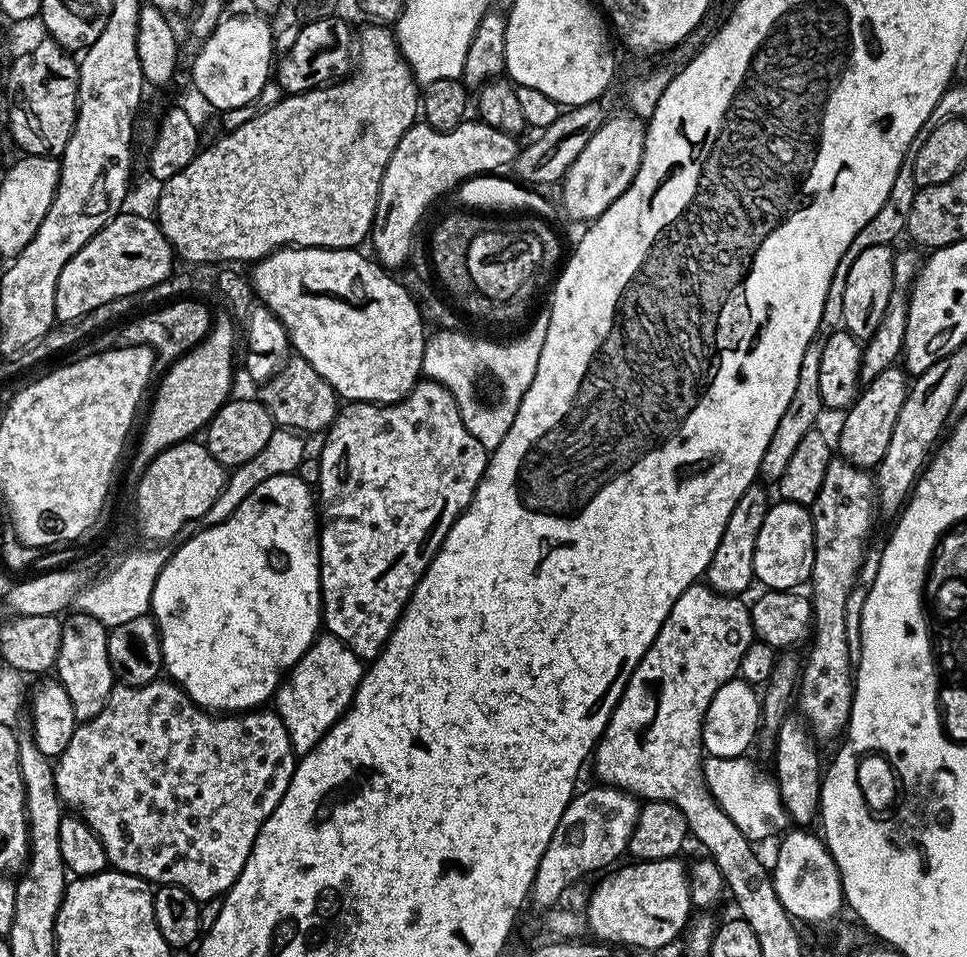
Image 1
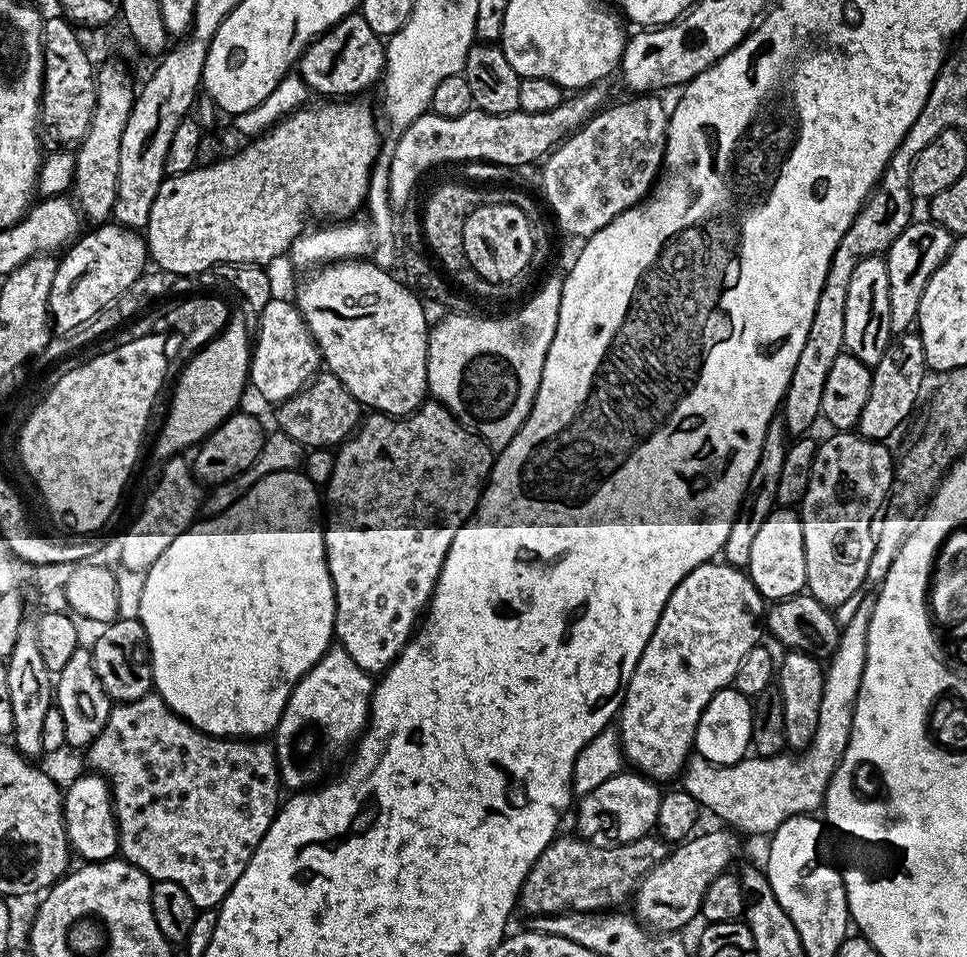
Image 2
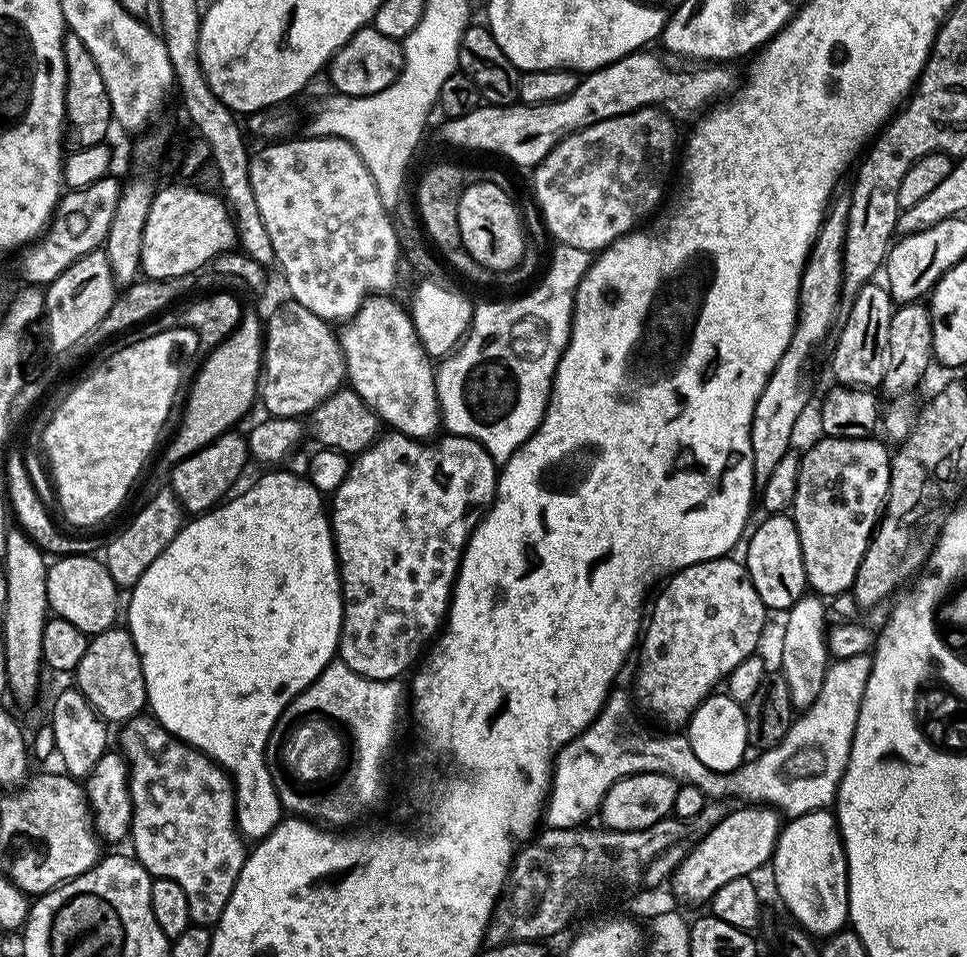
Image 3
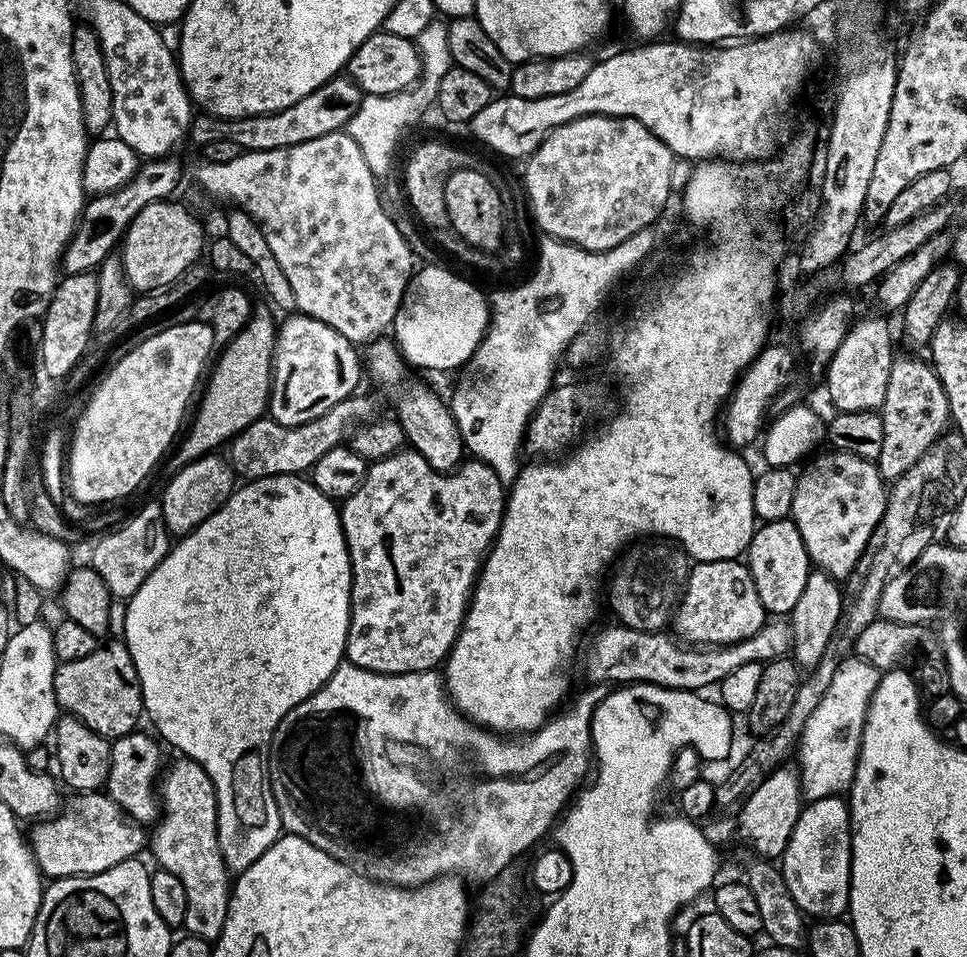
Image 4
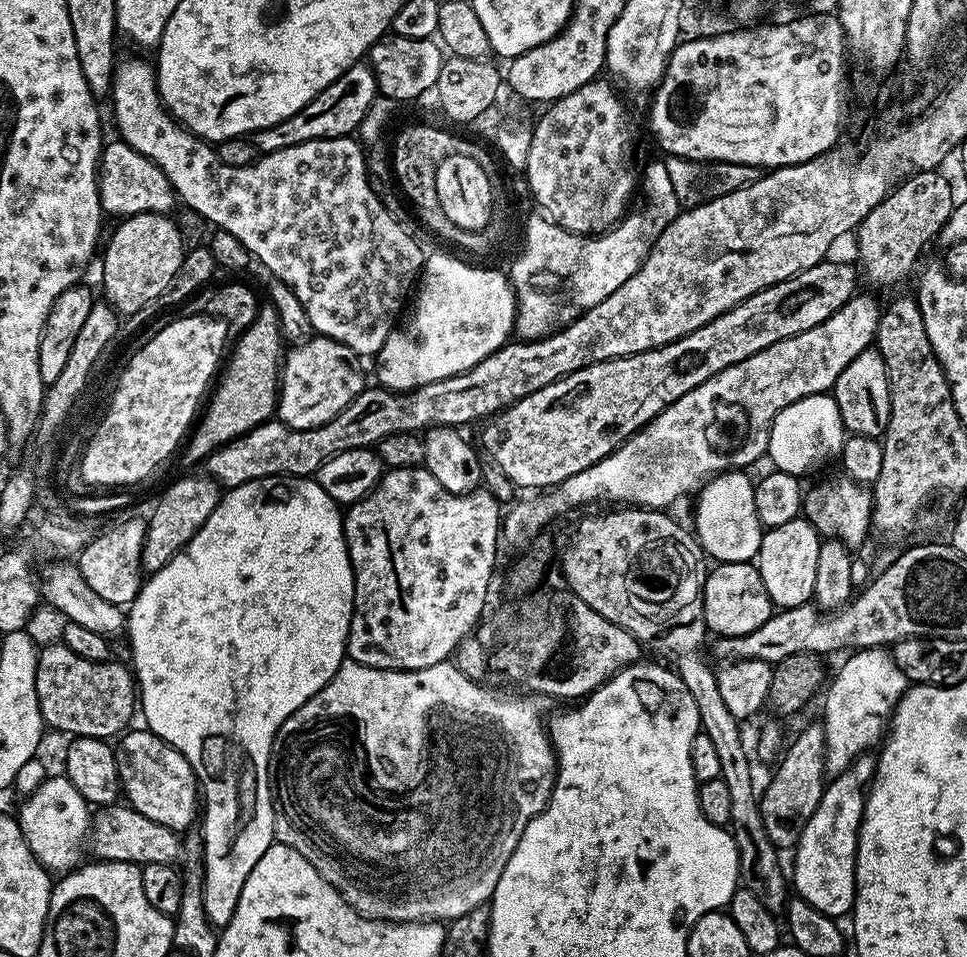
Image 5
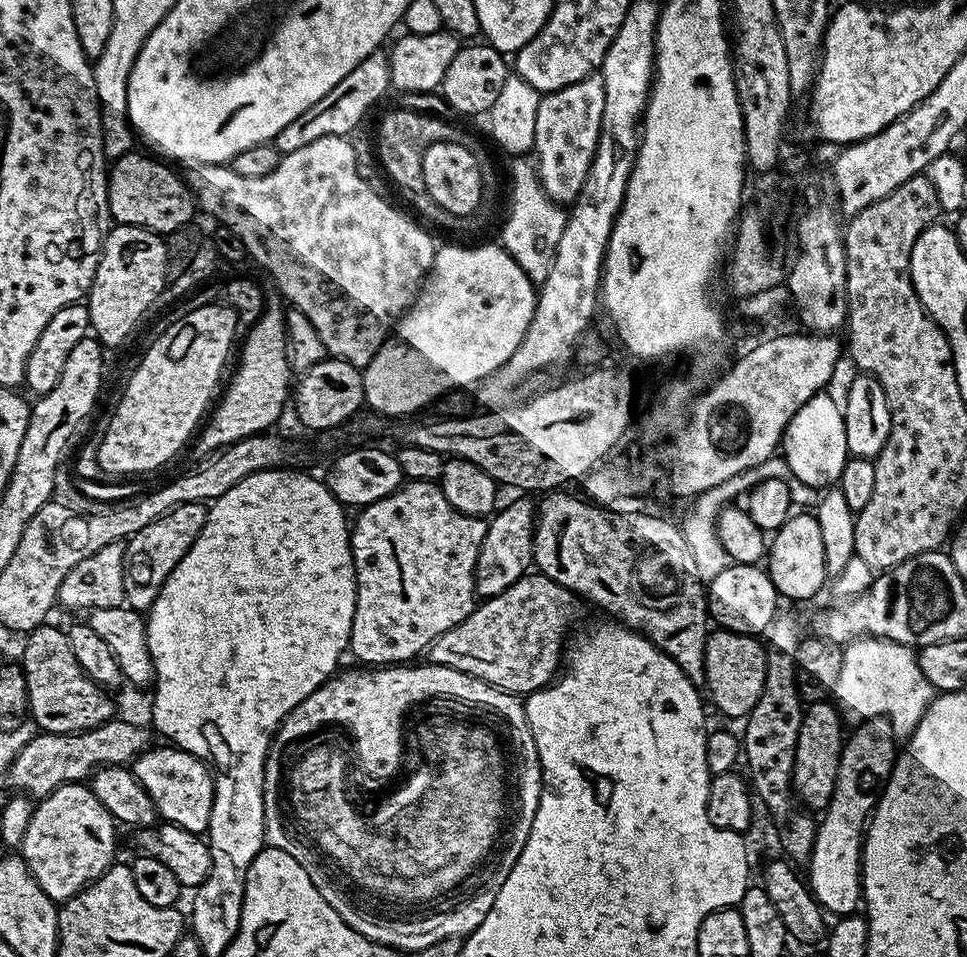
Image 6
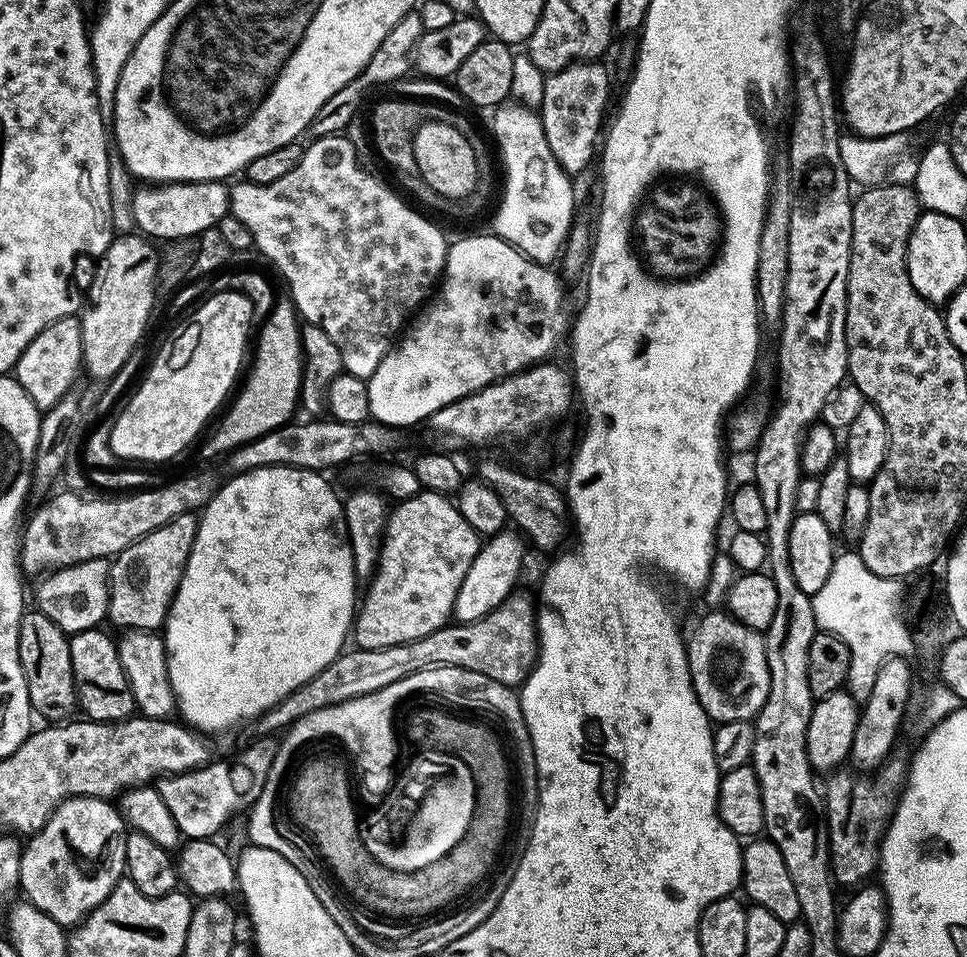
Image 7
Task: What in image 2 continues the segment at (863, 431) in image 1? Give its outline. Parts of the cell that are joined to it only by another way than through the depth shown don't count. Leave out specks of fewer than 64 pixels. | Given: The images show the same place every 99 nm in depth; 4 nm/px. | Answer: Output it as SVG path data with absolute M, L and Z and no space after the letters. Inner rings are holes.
M912 330L897 335L886 354L882 354L880 361L872 368L870 394L866 397L866 406L862 406L855 431L867 440L887 441L887 436L894 435L903 426L904 419L915 410L920 391L924 388L924 372L928 371L920 335Z

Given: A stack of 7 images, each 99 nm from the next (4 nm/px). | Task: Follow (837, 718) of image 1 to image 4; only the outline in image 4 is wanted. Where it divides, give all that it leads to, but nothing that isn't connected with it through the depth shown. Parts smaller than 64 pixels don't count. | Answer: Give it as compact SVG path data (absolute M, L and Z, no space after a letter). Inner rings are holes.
M827 451L821 456L813 455L812 464L805 463L805 468L799 469L790 519L798 526L798 534L802 534L809 561L819 571L843 582L858 558L862 558L866 542L870 542L870 534L888 504L888 492L886 481L873 461L849 452Z

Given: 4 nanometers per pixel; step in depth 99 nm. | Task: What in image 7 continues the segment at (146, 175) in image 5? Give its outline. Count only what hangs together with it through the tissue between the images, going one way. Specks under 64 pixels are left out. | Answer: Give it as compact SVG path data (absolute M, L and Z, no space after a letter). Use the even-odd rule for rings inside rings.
M195 180L185 184L148 184L132 193L132 222L145 237L156 242L181 240L202 230L217 227L219 220L230 212L230 188L223 180Z

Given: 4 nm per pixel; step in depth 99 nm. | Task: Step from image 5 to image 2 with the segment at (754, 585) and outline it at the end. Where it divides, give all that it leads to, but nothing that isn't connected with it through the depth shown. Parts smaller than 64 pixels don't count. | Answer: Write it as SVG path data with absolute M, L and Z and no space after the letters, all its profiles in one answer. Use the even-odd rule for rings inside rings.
M709 562L690 570L690 574L686 574L686 578L682 578L682 582L678 582L674 594L670 594L670 602L666 602L666 606L662 610L662 618L658 618L658 622L654 626L654 634L650 634L650 642L646 642L646 650L642 650L642 658L638 658L638 666L634 666L634 674L630 678L628 687L624 690L624 702L618 713L620 751L623 753L623 759L635 771L657 782L665 782L664 780L670 779L671 776L679 777L683 773L684 766L696 743L696 731L698 722L702 718L702 710L706 710L710 698L719 688L727 688L735 681L738 665L742 663L742 658L746 658L746 654L750 654L750 650L761 643L760 632L762 636L762 621L765 616L766 601L754 586L747 571L723 562Z

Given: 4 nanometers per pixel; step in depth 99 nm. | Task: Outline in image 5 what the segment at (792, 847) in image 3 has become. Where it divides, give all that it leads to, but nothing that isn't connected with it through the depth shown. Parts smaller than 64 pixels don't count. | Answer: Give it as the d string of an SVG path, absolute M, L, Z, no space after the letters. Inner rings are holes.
M861 754L857 756L856 759L848 765L848 769L846 769L845 772L835 773L835 775L827 781L822 798L818 802L818 810L814 810L814 814L810 818L810 822L806 822L806 826L800 835L800 841L796 843L796 847L794 849L794 855L796 855L796 865L793 866L792 872L790 868L790 884L794 889L795 895L799 897L799 899L810 902L810 906L814 906L814 910L818 910L822 914L826 914L827 916L833 918L841 918L840 916L844 915L844 917L847 917L849 913L853 911L856 902L856 838L860 834L860 823L864 821L864 803L868 801L868 790L872 787L873 778L876 777L877 757L875 755L868 755L872 754Z

